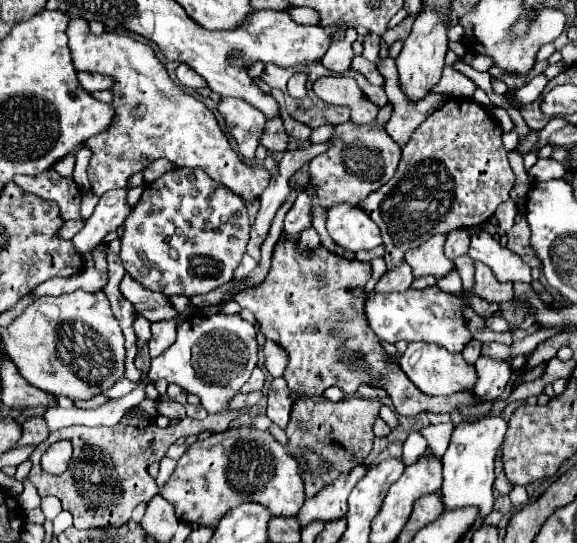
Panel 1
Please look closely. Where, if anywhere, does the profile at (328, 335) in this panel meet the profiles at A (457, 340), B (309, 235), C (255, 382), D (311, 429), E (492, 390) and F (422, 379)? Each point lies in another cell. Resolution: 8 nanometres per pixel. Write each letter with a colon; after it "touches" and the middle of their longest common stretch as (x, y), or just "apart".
A: touches (368, 322)
B: touches (305, 251)
C: apart
D: touches (309, 394)
E: touches (477, 395)
F: touches (423, 391)

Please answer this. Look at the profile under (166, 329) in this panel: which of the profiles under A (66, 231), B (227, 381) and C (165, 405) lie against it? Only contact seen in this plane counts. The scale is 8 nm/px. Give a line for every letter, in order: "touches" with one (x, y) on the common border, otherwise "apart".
A: apart
B: touches (168, 346)
C: apart

